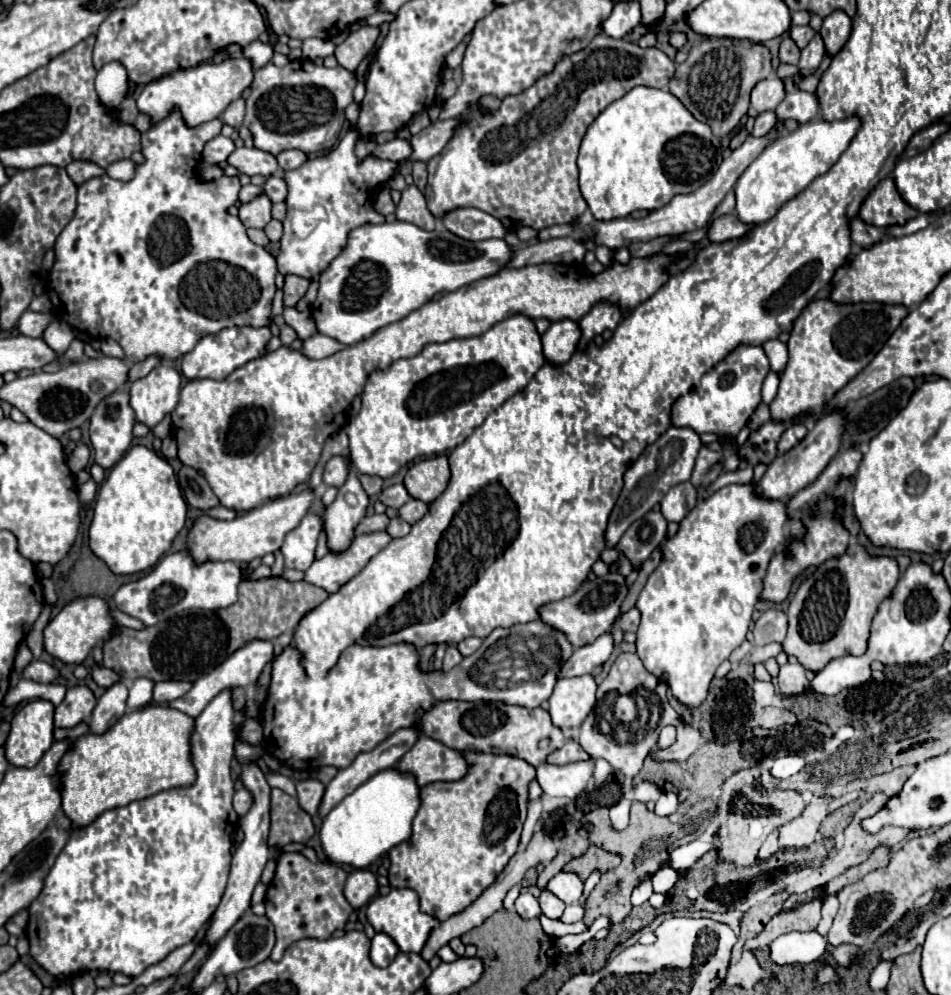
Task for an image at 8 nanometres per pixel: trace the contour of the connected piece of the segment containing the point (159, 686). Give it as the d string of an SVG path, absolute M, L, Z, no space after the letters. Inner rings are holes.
M160 681L154 685L154 703L166 705L192 689L190 681Z

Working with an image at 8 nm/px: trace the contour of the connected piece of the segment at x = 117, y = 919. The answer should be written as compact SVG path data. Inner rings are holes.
M230 687L220 691L206 705L206 709L200 713L200 717L196 717L196 729L194 729L194 735L192 735L192 761L194 761L194 767L198 771L198 779L196 779L194 785L162 791L162 793L150 795L146 799L132 801L124 807L104 811L90 825L76 827L72 831L72 837L68 839L68 845L64 845L64 853L60 853L60 857L56 859L56 865L52 867L52 873L48 873L48 877L44 881L44 889L42 889L40 897L28 907L30 919L28 919L26 935L30 939L30 955L48 973L56 975L58 979L64 979L68 975L84 973L88 969L94 969L94 971L96 969L106 969L106 971L112 971L112 973L124 973L124 975L138 977L146 967L160 963L176 947L182 947L182 945L190 943L196 937L196 933L202 929L202 925L212 917L212 913L216 911L216 907L222 899L222 893L226 889L226 881L228 881L228 873L230 873L230 849L232 849L230 835L238 827L238 815L232 809L234 781L232 781L232 775L230 775L230 763L232 763L234 741L236 741L236 721L234 721L234 717L236 717L236 713L234 713L234 707L232 707L232 689Z

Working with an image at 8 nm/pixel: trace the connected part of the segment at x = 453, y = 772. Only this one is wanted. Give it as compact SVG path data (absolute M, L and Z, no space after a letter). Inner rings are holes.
M418 737L416 745L400 759L400 769L412 769L420 787L434 781L460 781L468 775L468 761L456 749L430 737Z

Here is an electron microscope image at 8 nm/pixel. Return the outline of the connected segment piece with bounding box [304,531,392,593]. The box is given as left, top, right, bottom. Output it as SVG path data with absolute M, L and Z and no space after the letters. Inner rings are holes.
M386 531L360 535L344 553L328 553L326 557L314 561L304 579L328 593L336 593L344 583L358 575L366 563L390 543L390 539L392 537Z

